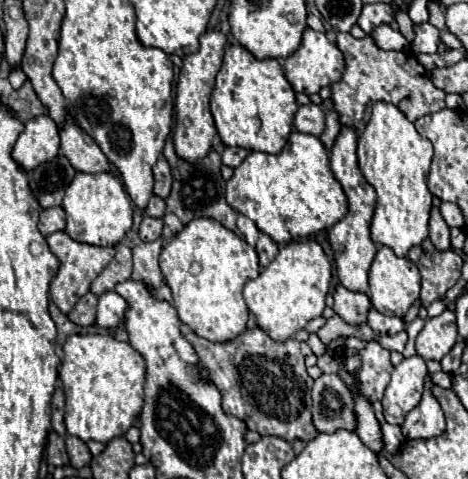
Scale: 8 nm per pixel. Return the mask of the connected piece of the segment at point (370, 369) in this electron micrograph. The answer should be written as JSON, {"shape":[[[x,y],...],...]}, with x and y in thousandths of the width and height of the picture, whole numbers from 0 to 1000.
{"shape":[[[788,712],[776,733],[737,729],[737,741],[750,741],[750,737],[767,737],[776,762],[771,762],[771,770],[759,787],[729,770],[733,795],[741,800],[746,812],[754,812],[754,800],[763,795],[767,812],[776,816],[780,829],[788,829],[793,837],[810,837],[818,829],[818,816],[827,812],[831,783],[835,783],[835,770],[840,770],[835,749],[831,749],[831,733],[818,729],[801,712]]]}

